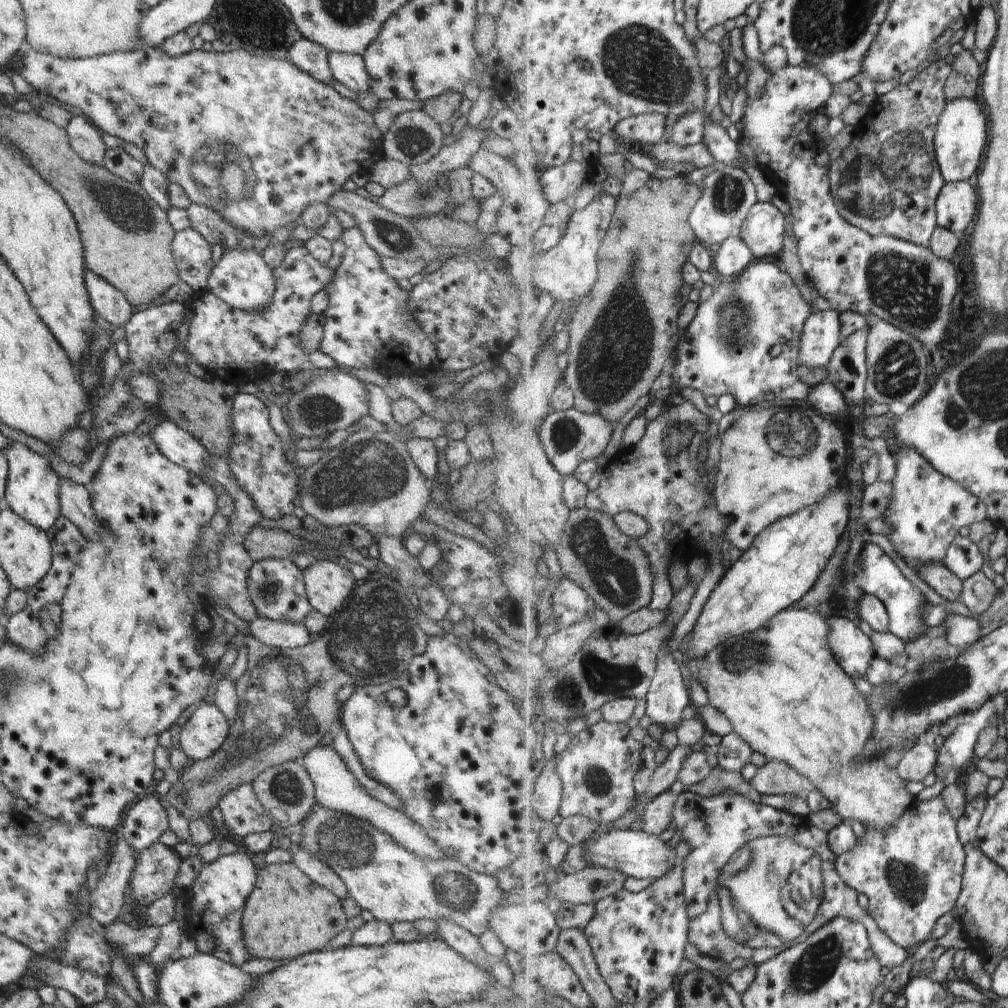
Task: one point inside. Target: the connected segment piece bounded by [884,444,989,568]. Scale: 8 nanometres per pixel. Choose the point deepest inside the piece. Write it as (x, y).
(928, 509)

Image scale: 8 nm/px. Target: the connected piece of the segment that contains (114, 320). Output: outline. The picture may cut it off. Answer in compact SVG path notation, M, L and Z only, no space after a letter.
M86 268L83 274L89 301L98 316L116 328L126 324L134 313L134 307L126 297L102 277Z

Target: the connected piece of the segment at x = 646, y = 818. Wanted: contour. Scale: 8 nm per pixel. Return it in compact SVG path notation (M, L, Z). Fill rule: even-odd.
M661 794L655 798L643 810L643 815L639 818L641 828L648 834L653 834L659 837L670 835L670 826L673 822L673 812L675 802L681 794Z

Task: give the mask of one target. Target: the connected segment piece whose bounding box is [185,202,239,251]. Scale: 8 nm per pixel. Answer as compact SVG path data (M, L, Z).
M192 202L185 211L189 227L203 236L210 245L220 244L224 251L237 246L237 228L219 212Z

